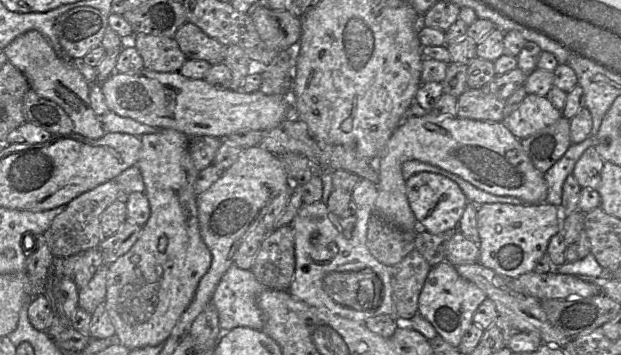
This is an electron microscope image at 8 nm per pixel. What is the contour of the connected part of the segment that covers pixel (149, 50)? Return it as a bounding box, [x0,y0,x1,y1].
[134,33,186,72]

